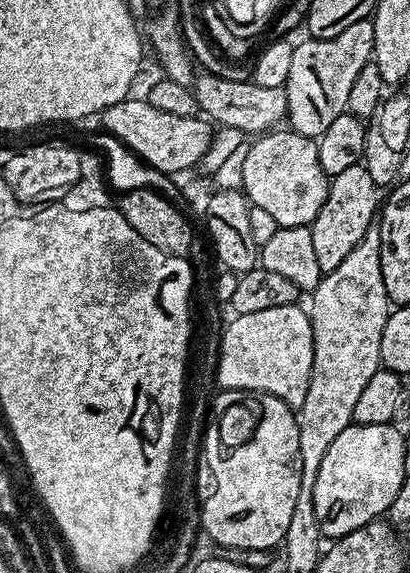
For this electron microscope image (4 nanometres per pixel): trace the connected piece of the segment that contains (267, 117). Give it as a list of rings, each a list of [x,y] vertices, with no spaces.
[[[199,72],[192,88],[199,110],[215,126],[236,127],[243,135],[261,135],[286,121],[286,90],[283,87],[260,87],[253,79],[233,81],[230,77]]]

